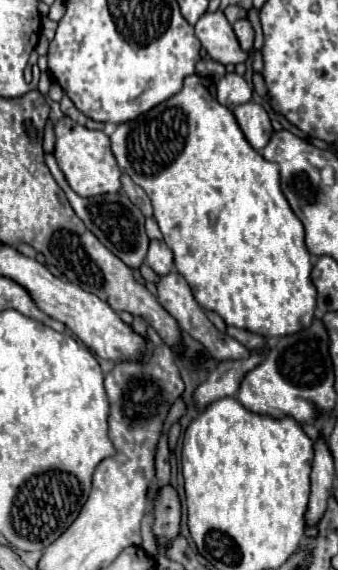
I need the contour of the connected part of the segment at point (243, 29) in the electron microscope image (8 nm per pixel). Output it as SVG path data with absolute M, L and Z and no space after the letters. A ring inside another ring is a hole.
M241 19L233 25L233 29L235 29L235 35L237 35L241 47L245 51L251 51L253 49L253 27L251 27L251 23L247 19Z

